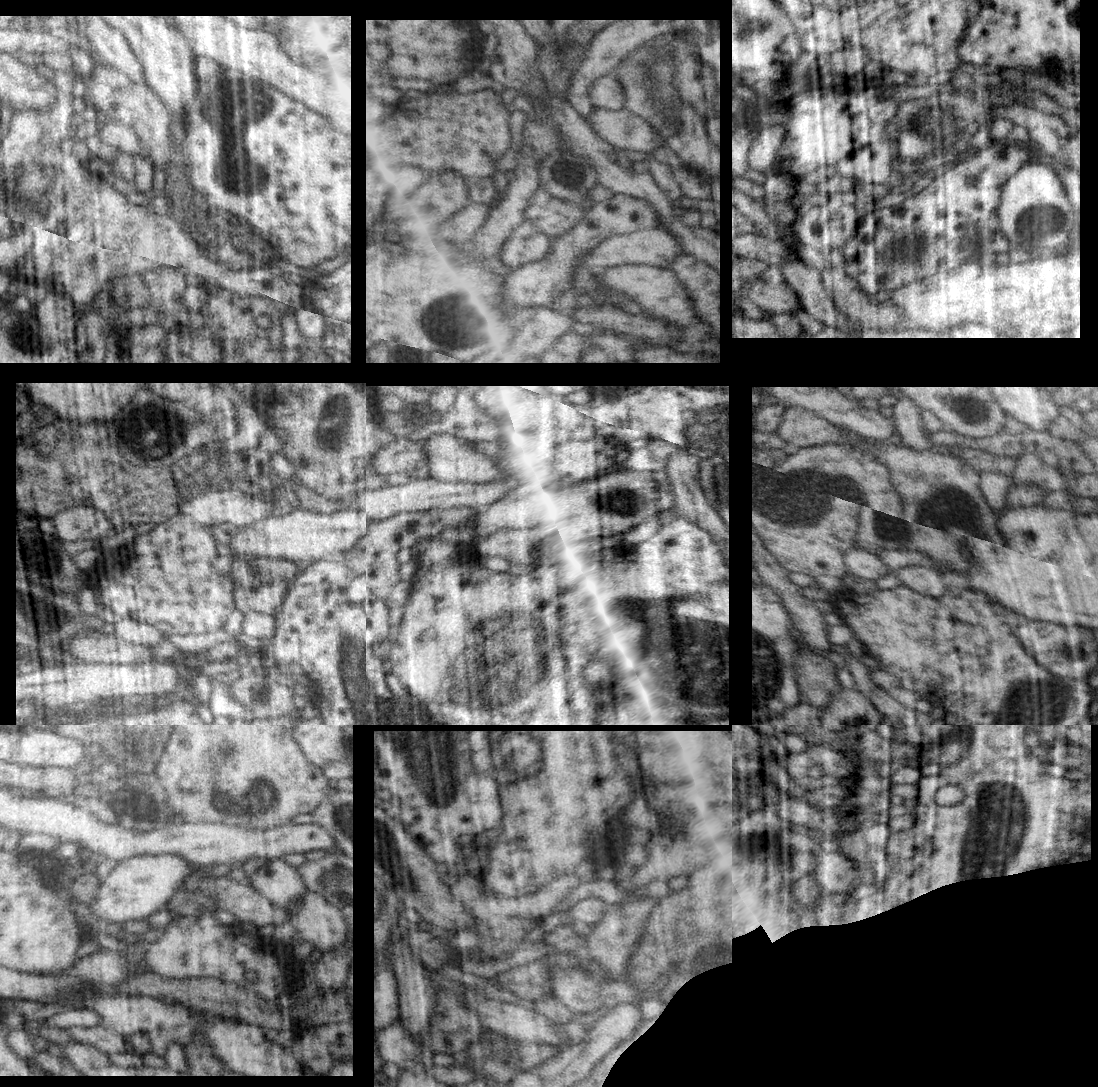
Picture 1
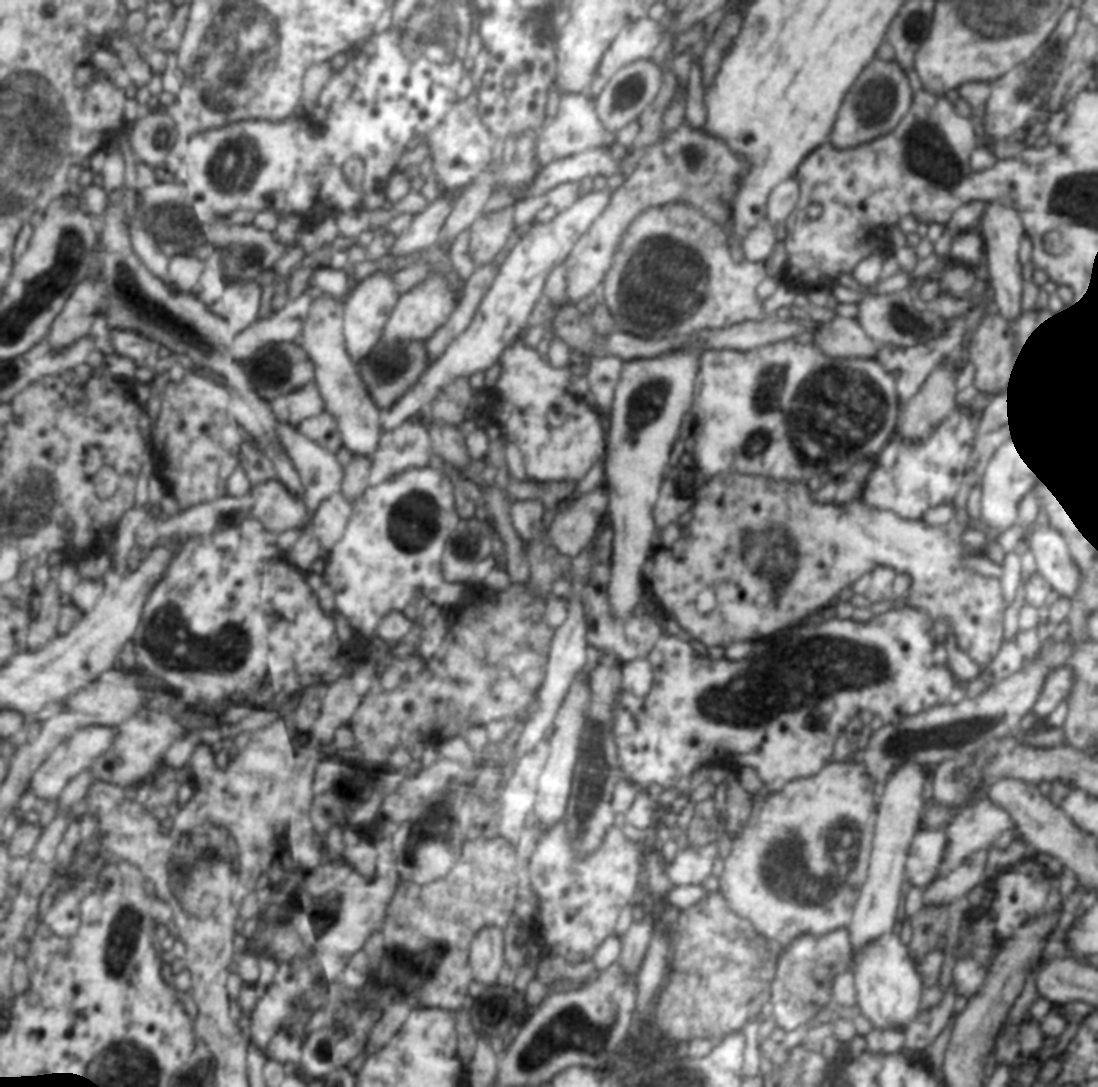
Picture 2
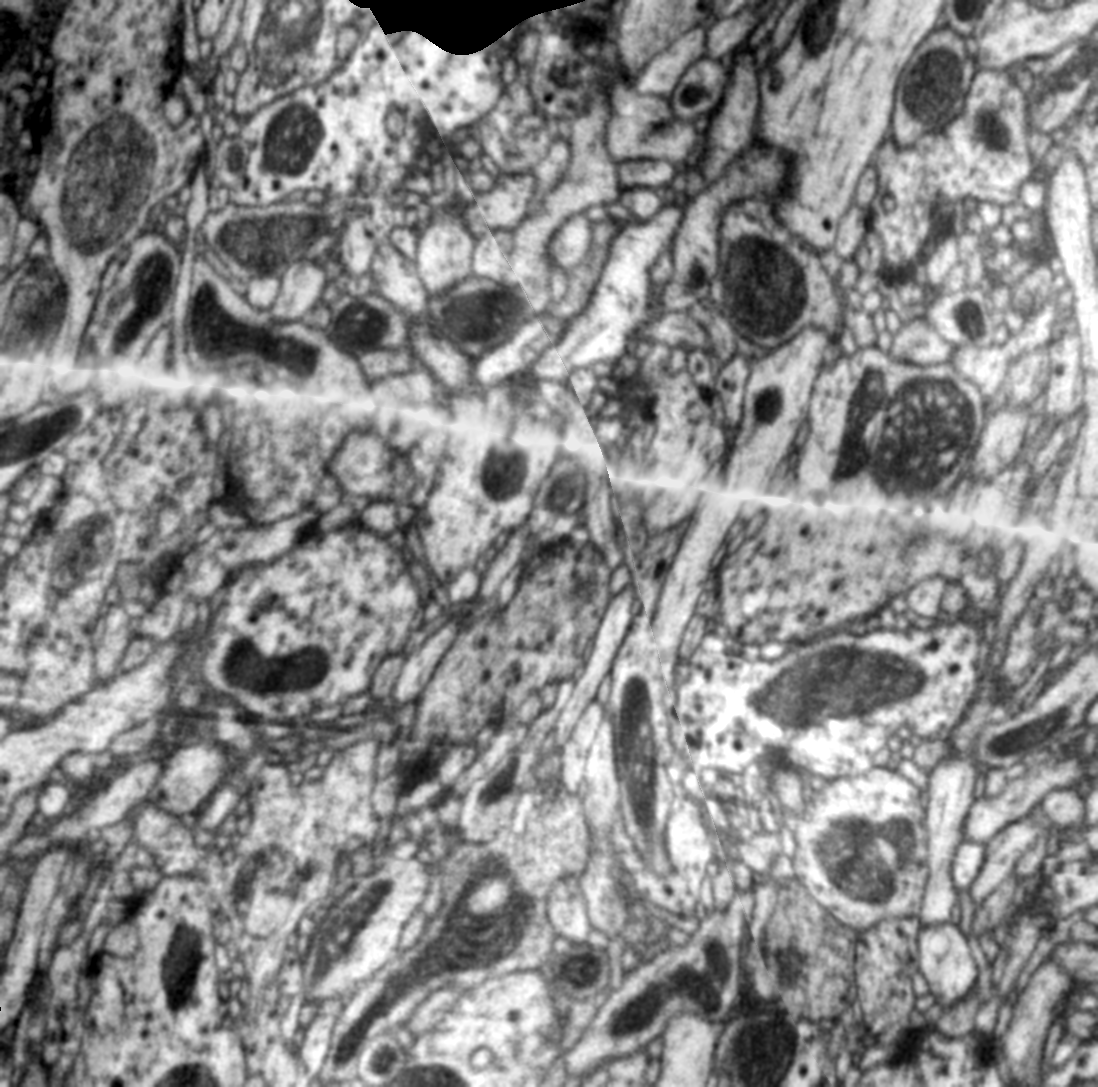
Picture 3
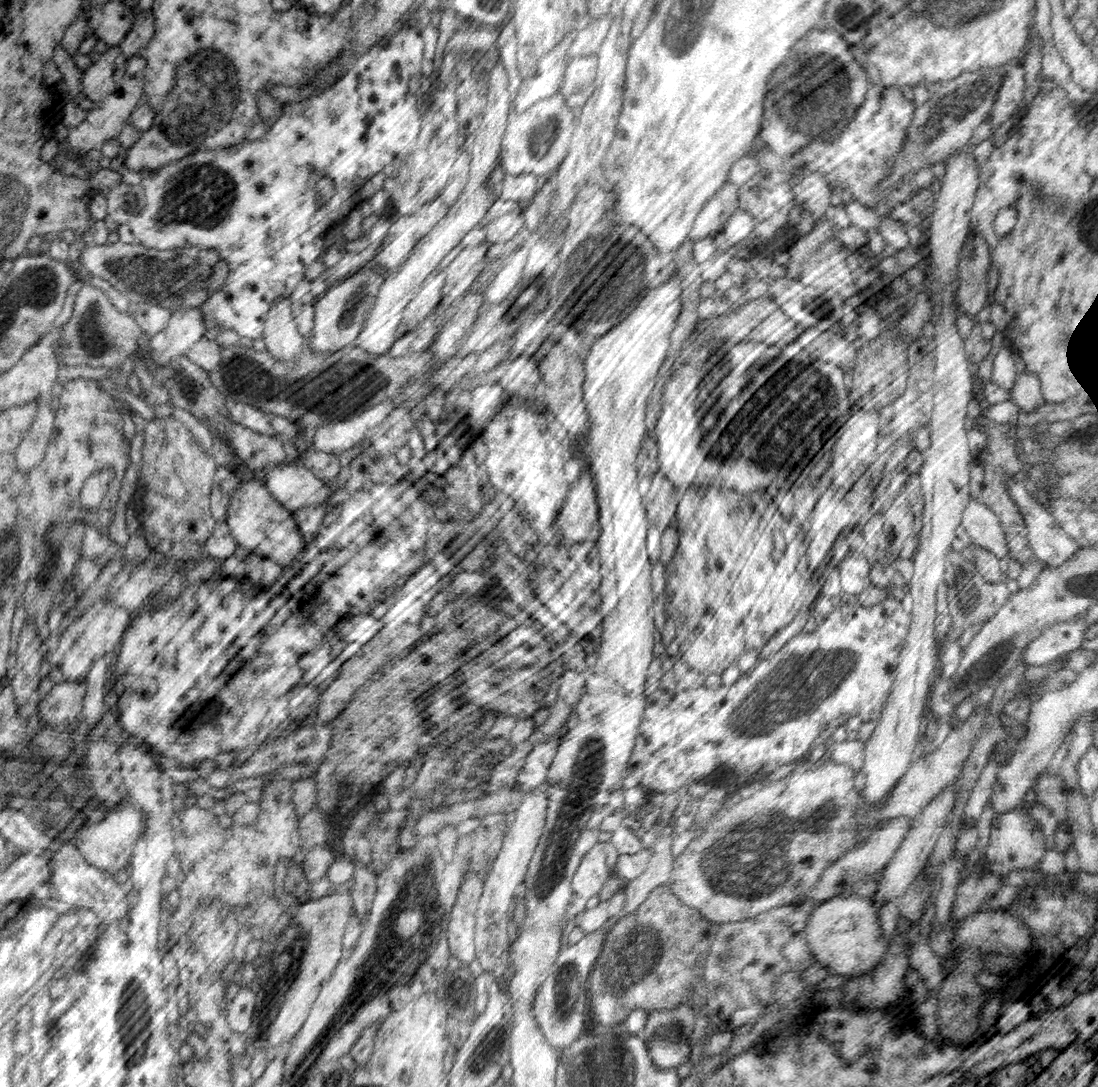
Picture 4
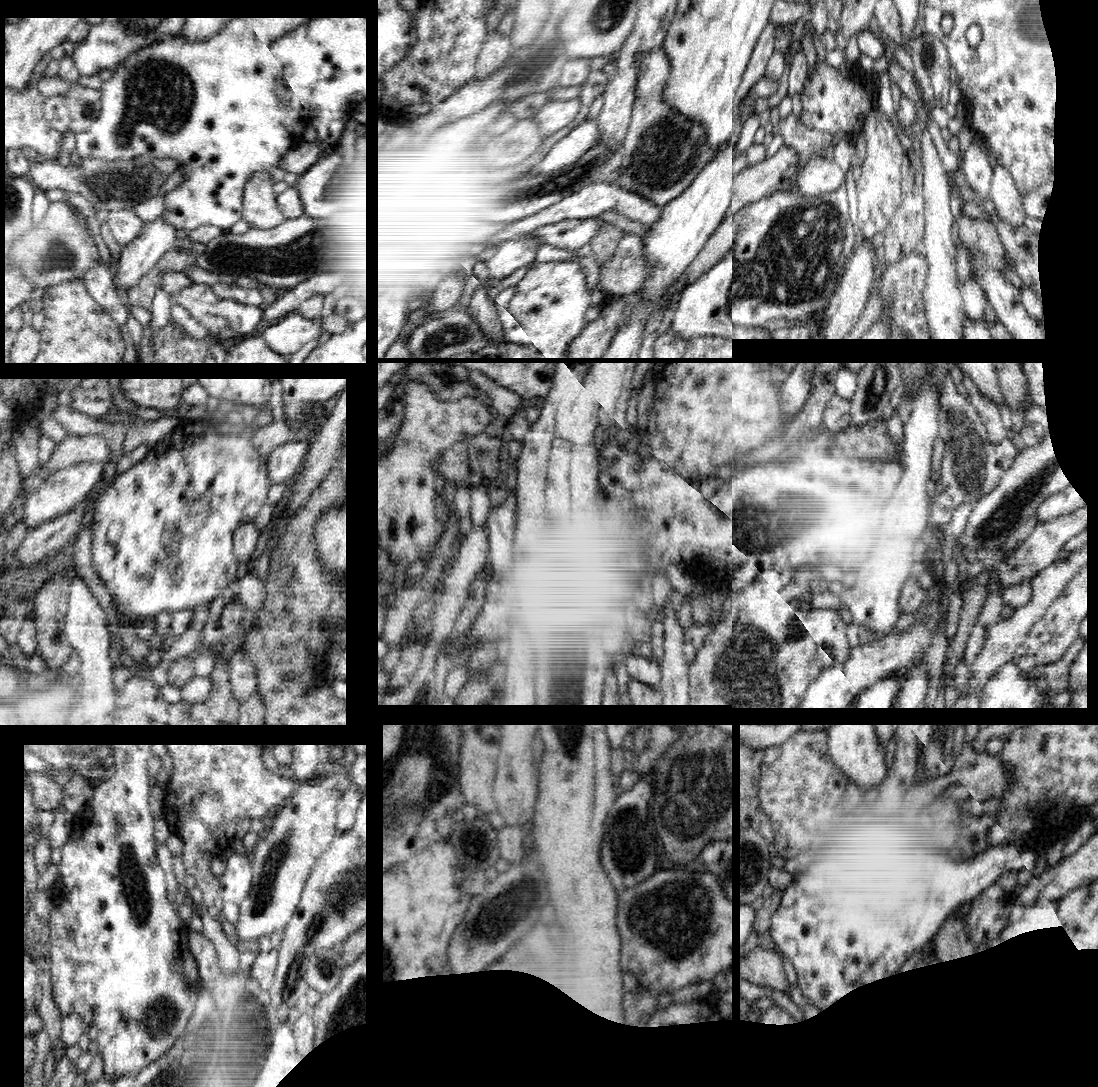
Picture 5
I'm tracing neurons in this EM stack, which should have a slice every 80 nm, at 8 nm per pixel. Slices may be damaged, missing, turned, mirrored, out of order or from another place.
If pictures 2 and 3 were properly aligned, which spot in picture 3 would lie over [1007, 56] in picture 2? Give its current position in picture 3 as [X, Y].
[1062, 29]

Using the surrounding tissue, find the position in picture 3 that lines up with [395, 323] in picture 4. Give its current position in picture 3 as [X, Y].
[542, 272]

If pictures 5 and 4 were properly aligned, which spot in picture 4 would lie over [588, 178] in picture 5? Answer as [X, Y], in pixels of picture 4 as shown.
[529, 305]

